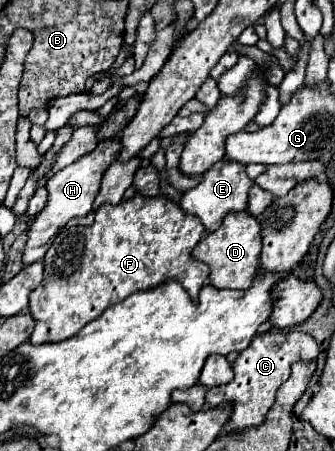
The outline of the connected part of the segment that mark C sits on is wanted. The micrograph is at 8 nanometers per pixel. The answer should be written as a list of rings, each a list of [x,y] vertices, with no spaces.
[[[269,331],[263,335],[253,337],[251,345],[239,353],[239,357],[233,363],[235,377],[227,385],[211,387],[205,395],[205,403],[209,407],[217,407],[221,403],[231,405],[231,417],[229,423],[235,423],[227,433],[229,435],[241,435],[245,429],[259,427],[265,421],[267,411],[271,409],[275,401],[275,393],[281,387],[283,381],[287,381],[291,373],[291,365],[295,361],[315,361],[319,355],[319,345],[315,339],[307,333],[291,331],[291,333],[281,333],[281,331]]]

